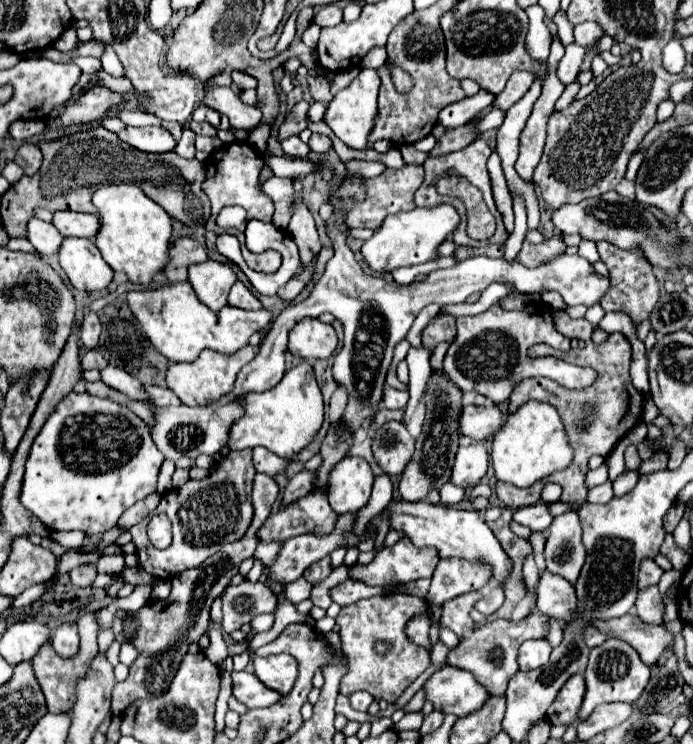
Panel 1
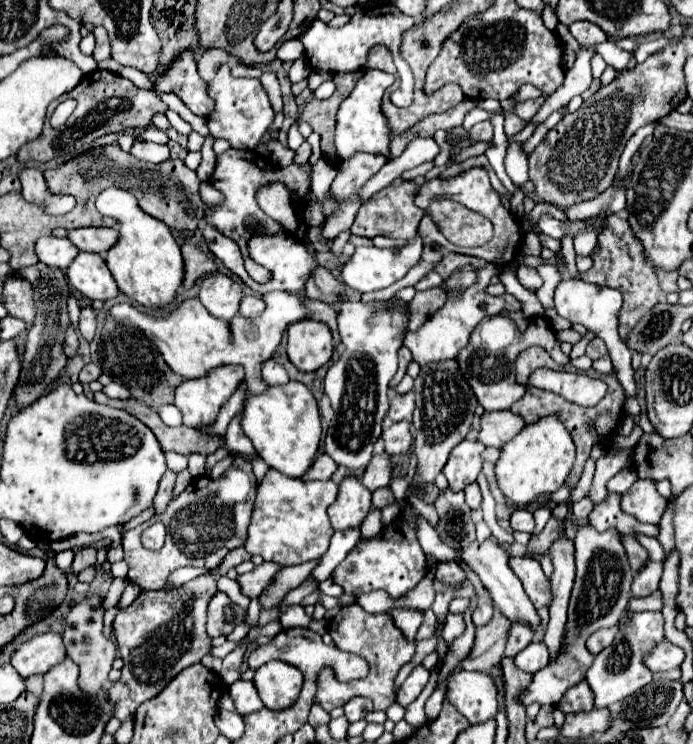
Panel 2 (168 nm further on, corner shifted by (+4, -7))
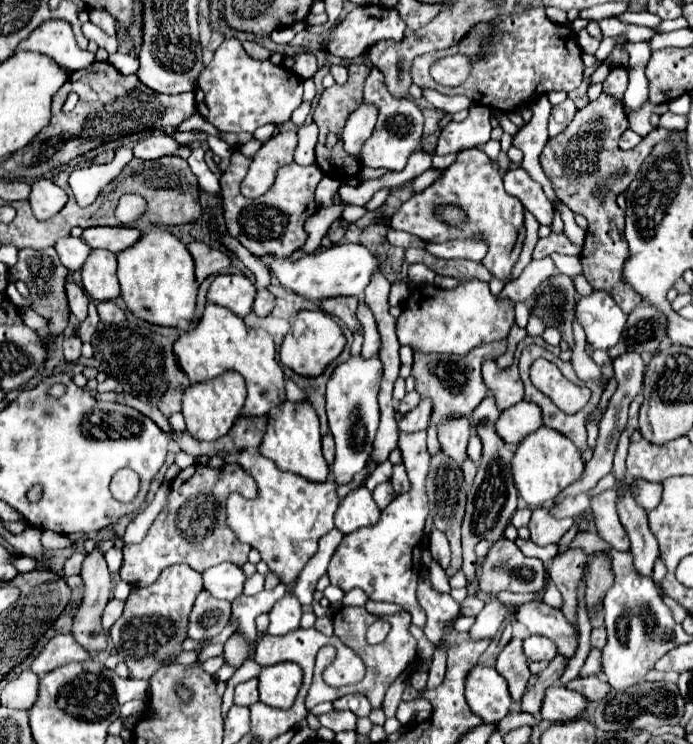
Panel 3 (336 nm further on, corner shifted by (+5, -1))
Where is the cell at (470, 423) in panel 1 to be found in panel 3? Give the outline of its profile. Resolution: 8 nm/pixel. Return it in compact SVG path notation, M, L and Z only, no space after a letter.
M519 402L507 408L501 418L497 420L497 432L507 444L519 444L527 434L535 432L543 424L543 416L537 404L533 402Z

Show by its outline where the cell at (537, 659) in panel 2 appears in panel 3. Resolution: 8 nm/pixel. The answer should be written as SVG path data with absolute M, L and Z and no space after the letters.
M529 636L523 642L523 650L529 660L547 660L551 662L557 656L557 646L545 636Z

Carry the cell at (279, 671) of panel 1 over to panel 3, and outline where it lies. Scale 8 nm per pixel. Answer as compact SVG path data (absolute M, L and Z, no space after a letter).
M291 662L273 664L259 674L259 700L267 706L287 710L301 688L301 670Z

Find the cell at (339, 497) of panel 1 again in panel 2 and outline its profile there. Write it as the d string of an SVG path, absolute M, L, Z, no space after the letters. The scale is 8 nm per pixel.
M346 476L338 486L338 500L330 504L328 516L334 530L346 530L352 526L360 526L372 508L370 490L354 476Z

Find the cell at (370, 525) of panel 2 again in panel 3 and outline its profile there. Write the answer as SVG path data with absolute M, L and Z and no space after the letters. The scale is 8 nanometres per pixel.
M383 482L373 490L373 498L377 502L377 506L383 510L385 506L389 506L389 502L395 498L395 492L391 488L391 482Z

